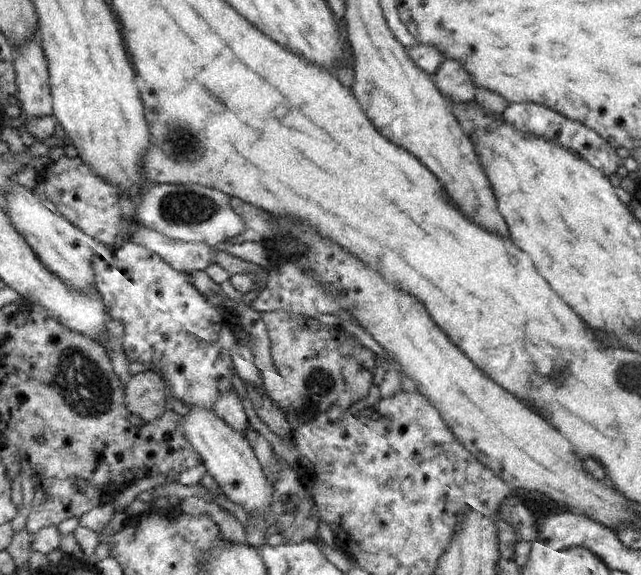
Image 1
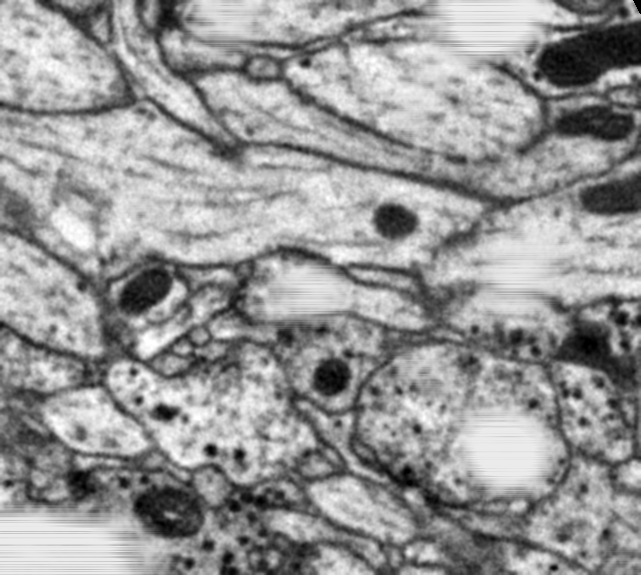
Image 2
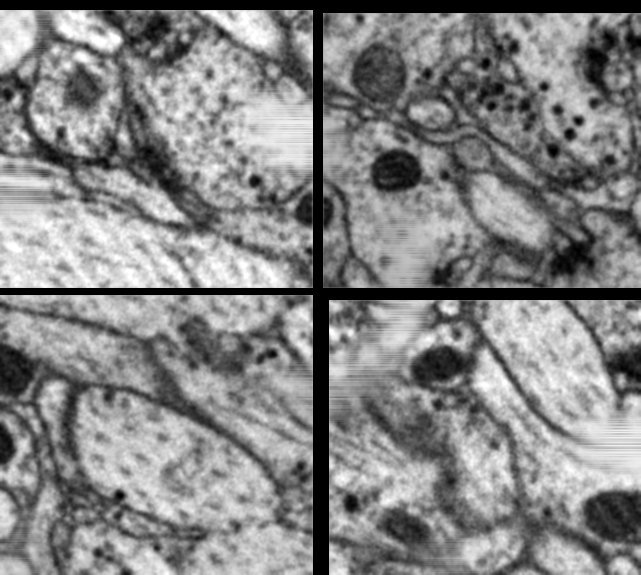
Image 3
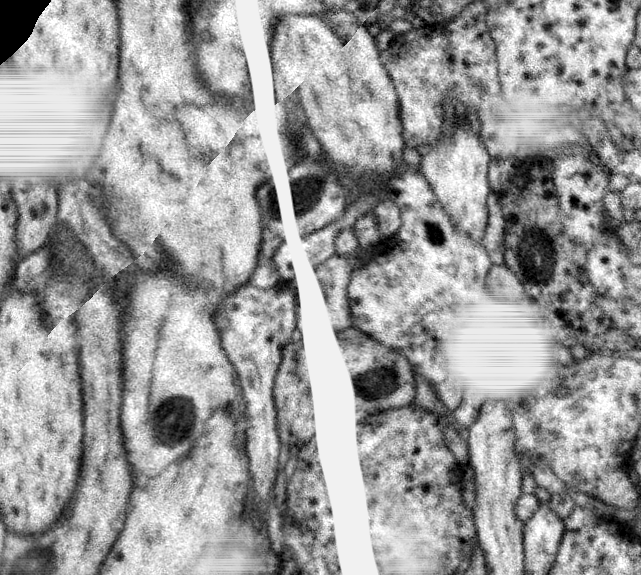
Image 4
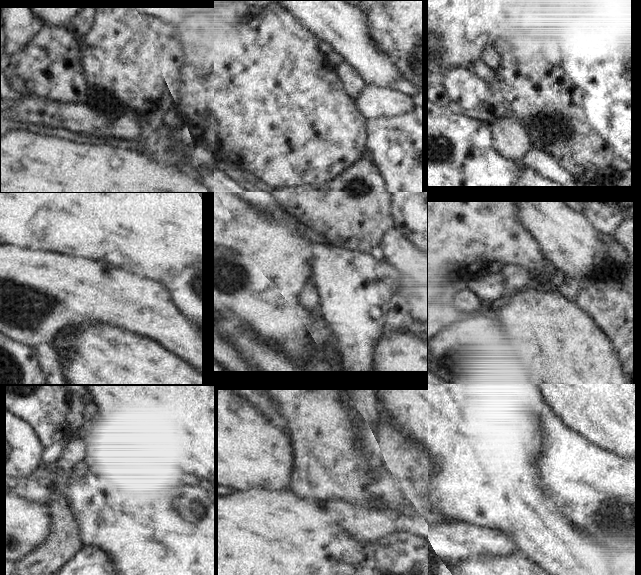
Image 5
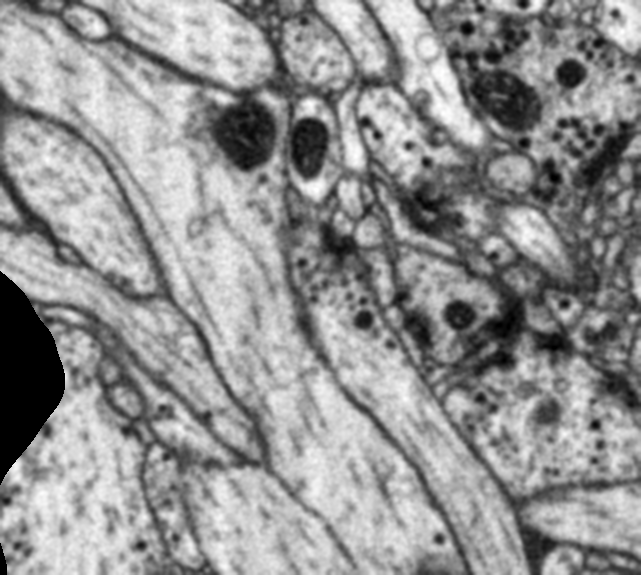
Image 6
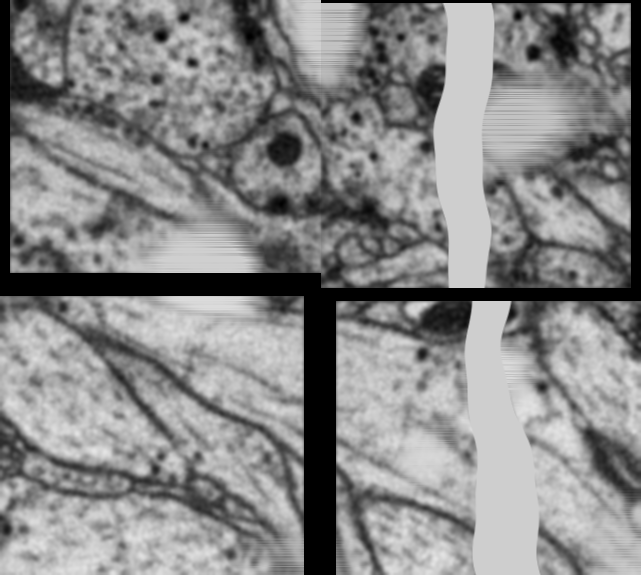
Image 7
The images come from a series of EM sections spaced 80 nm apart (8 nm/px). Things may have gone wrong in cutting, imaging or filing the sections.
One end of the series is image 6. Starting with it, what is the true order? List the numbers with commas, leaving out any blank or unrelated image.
6, 1, 7, 2, 4, 5, 3

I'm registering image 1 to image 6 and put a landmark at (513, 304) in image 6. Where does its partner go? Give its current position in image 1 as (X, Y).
(276, 422)

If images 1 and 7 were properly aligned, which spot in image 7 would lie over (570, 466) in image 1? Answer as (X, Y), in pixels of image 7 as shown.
(18, 129)

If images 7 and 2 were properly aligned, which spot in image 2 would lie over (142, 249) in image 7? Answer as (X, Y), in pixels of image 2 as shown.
(438, 234)

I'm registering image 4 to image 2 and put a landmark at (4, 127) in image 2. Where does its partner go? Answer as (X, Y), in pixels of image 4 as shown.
(141, 37)

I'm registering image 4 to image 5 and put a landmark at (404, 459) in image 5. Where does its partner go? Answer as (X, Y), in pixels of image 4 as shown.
(131, 224)

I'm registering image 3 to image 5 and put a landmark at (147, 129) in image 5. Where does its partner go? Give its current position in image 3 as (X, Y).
(101, 178)

